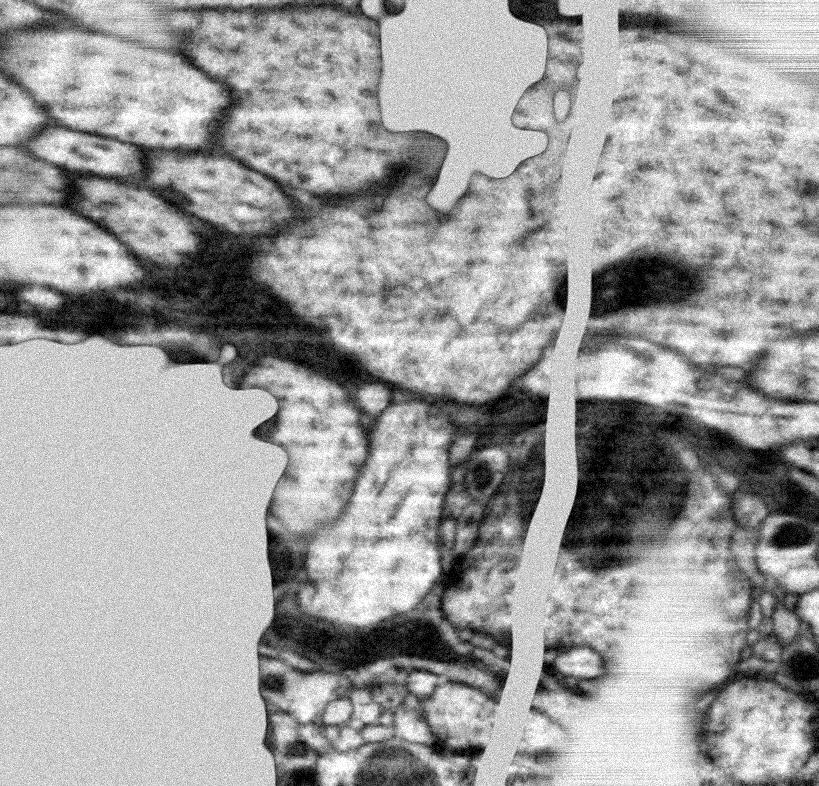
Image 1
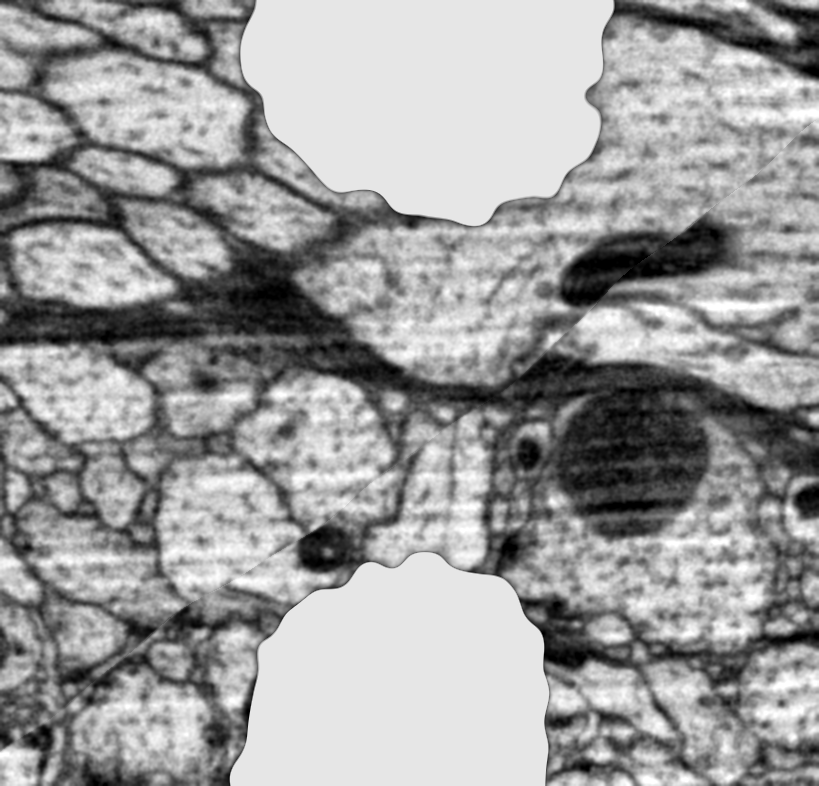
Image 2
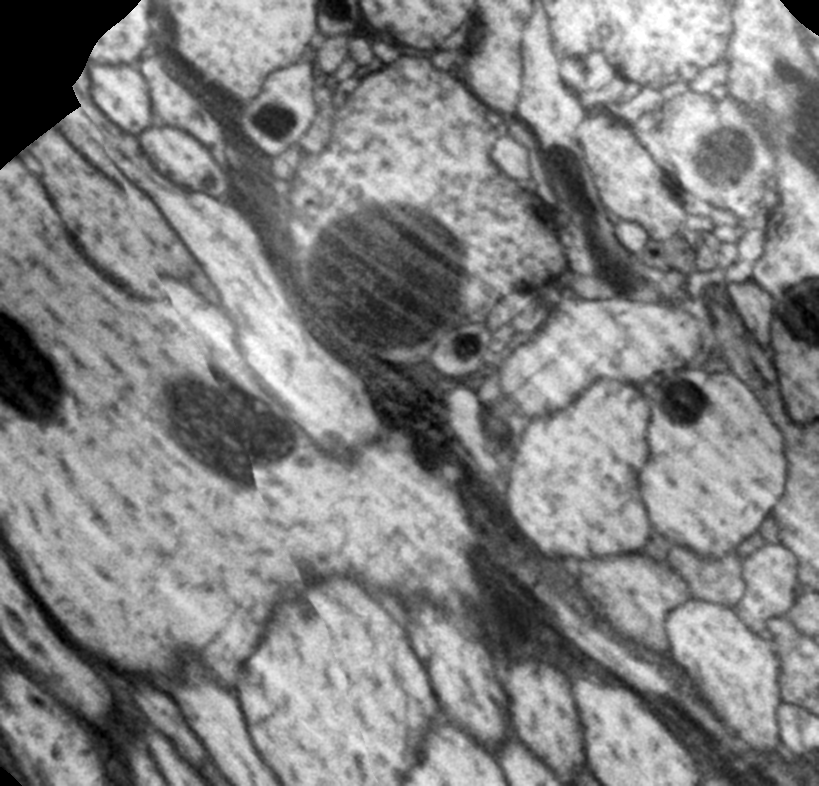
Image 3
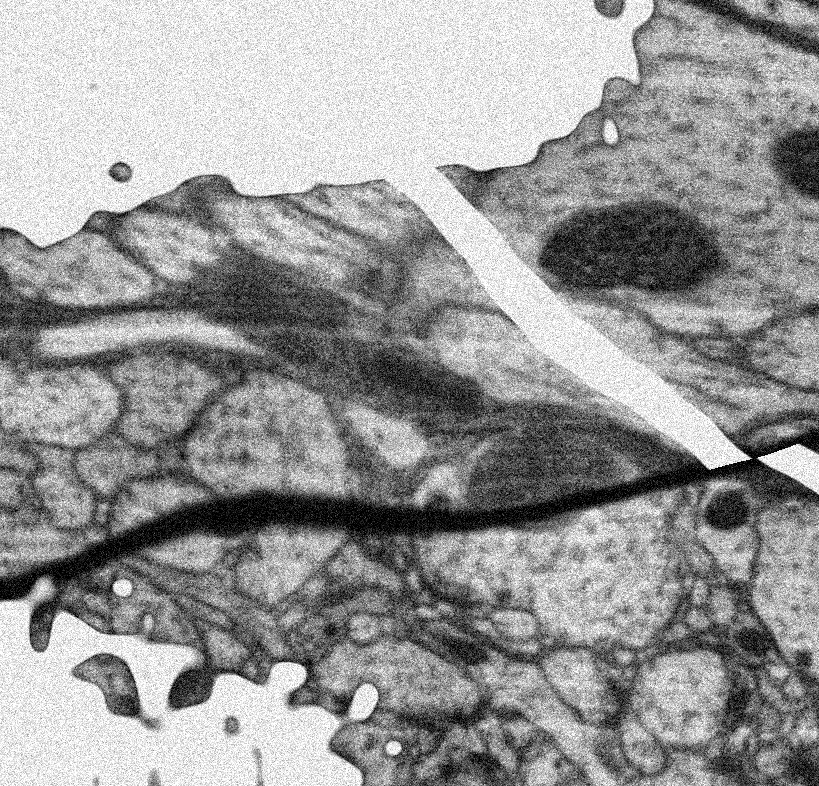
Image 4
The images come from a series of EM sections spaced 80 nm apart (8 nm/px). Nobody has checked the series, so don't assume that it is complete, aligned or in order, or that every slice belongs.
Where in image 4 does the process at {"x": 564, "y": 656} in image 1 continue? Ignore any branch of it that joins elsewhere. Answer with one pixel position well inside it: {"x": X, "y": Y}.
{"x": 518, "y": 625}

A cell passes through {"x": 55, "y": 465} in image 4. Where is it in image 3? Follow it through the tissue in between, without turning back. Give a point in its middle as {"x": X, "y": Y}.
{"x": 769, "y": 574}

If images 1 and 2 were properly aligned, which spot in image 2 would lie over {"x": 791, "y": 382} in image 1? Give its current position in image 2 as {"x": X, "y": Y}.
{"x": 798, "y": 338}

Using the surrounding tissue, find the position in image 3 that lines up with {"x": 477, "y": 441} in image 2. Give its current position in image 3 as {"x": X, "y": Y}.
{"x": 494, "y": 392}

